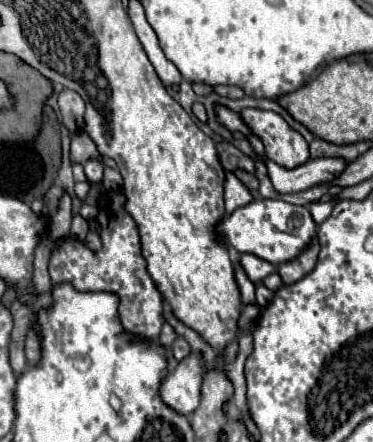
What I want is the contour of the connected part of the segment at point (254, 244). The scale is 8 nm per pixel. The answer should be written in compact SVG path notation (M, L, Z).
M253 200L247 206L237 208L231 216L223 218L215 230L237 252L249 252L271 264L283 264L295 260L311 244L317 234L317 224L305 206L283 200Z

